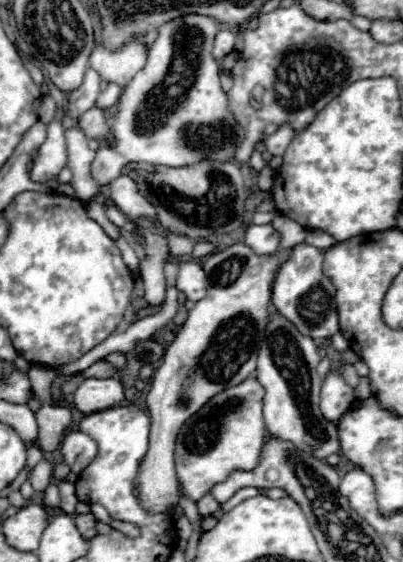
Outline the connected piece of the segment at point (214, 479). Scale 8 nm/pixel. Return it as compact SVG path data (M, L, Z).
M255 376L213 396L191 420L185 422L177 436L175 466L183 492L199 500L215 484L225 482L235 470L253 470L259 464L267 432L263 422L265 390Z

